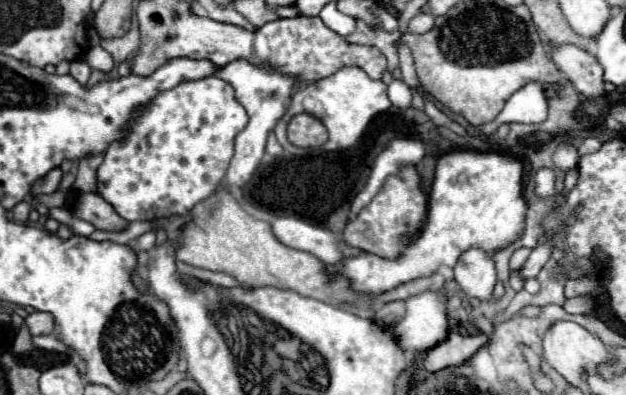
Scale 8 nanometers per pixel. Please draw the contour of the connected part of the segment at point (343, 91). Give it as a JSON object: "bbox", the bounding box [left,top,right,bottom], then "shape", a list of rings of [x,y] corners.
{"bbox":[274,66,390,154],"shape":[[[348,66],[348,68],[340,68],[336,74],[324,78],[324,80],[310,82],[310,84],[298,88],[292,94],[292,102],[286,108],[284,116],[278,120],[274,134],[276,134],[278,142],[282,144],[282,148],[286,152],[294,154],[294,146],[286,138],[286,124],[290,122],[292,116],[308,112],[308,114],[316,116],[318,120],[322,120],[322,124],[328,130],[328,142],[324,144],[326,152],[350,150],[362,140],[372,118],[386,112],[388,108],[390,108],[390,100],[386,96],[386,84],[382,80],[372,80],[364,70],[360,70],[356,66]]]}

